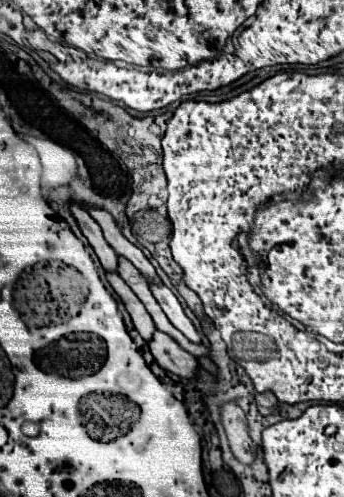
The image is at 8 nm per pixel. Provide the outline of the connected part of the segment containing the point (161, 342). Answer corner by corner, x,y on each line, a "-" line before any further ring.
155,329
153,339
147,345
149,345
149,351
155,357
155,361
165,371
171,371
171,373
185,377
185,379
195,377
197,359
191,353
187,353
183,347
179,347
179,343
171,335

